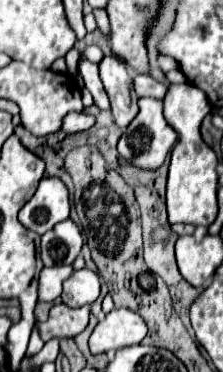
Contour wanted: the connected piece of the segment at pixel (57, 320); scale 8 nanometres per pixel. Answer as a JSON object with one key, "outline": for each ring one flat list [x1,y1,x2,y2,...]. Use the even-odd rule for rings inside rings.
{"outline":[[58,303,50,309,50,319,45,322,35,322,38,333,42,341,48,341,52,337,74,337,82,333,88,325,88,315,90,315,90,305,70,309,64,303]]}

